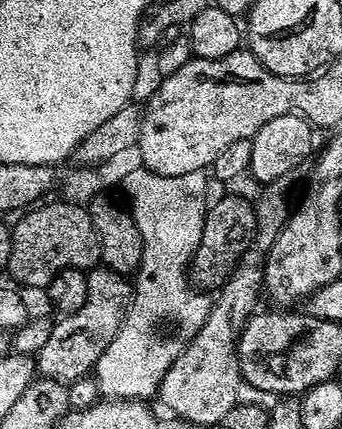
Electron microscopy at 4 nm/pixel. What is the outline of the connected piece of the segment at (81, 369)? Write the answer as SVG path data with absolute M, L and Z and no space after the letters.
M95 267L86 273L88 279L88 299L84 299L84 307L80 311L59 316L53 322L48 343L41 347L36 354L36 369L41 376L51 377L53 381L78 381L81 377L87 376L93 370L94 364L104 355L108 343L116 339L116 331L120 331L126 312L130 309L130 298L132 296L132 285L123 274L114 273L113 270L105 267Z

